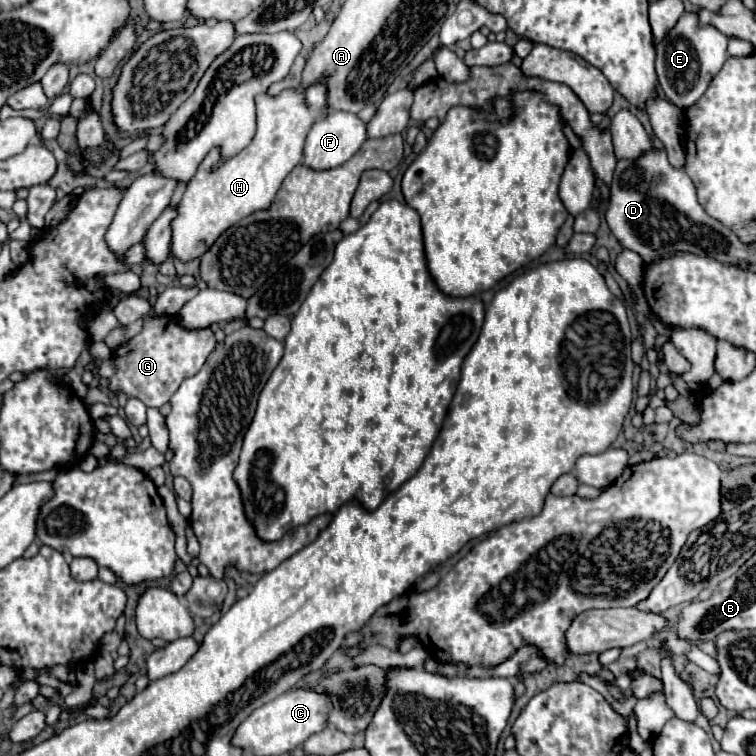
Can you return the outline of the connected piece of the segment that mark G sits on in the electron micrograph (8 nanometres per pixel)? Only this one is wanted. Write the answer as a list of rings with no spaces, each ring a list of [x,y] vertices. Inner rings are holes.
[[[153,314],[145,318],[139,334],[119,344],[111,352],[111,360],[115,364],[115,374],[109,378],[109,390],[113,394],[125,392],[127,398],[141,400],[147,408],[161,408],[173,392],[179,388],[181,380],[195,376],[205,364],[209,352],[213,352],[217,340],[211,328],[189,330],[183,328],[177,316],[159,316]]]

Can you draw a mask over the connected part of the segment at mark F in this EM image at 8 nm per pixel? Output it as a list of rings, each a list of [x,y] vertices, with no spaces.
[[[329,112],[325,118],[317,120],[313,128],[307,134],[305,140],[305,152],[303,152],[303,164],[311,166],[313,170],[329,170],[345,164],[367,140],[367,126],[365,122],[351,112]]]

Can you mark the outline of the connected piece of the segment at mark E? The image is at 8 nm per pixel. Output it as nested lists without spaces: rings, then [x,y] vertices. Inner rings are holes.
[[[685,12],[669,34],[657,44],[657,76],[665,96],[681,110],[695,104],[707,90],[711,78],[727,60],[727,36],[713,26],[699,26],[697,12]]]

